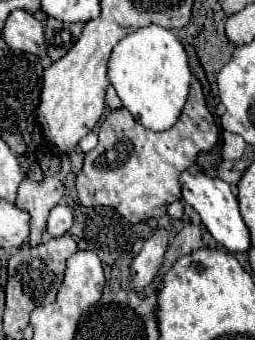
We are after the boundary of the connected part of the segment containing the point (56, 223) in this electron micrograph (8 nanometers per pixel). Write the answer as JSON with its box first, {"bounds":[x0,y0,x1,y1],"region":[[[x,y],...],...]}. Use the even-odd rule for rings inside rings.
{"bounds":[47,204,73,238],"region":[[[57,204],[47,218],[47,232],[53,238],[63,236],[71,228],[71,224],[73,224],[73,212],[65,204]]]}

